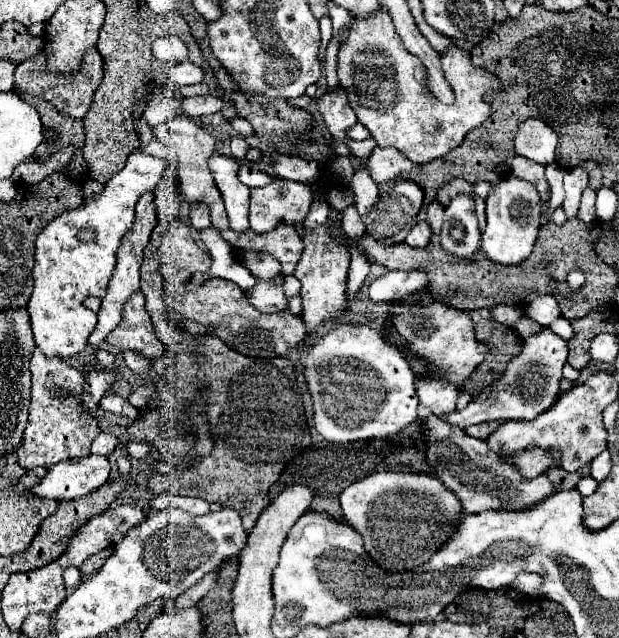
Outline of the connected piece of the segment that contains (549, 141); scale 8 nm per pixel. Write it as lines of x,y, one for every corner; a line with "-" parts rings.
526,120
516,132
514,150
520,156
526,156
540,164
548,164
554,162
556,142
556,132
548,124
540,120

